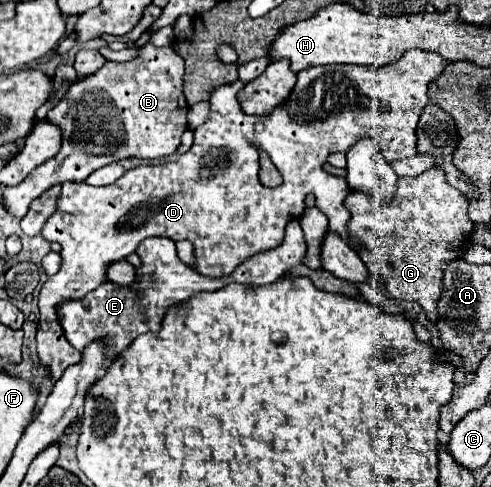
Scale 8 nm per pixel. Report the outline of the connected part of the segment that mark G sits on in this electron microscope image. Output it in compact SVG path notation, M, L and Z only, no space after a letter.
M435 166L429 172L423 172L417 178L399 178L397 192L389 202L377 202L371 194L351 190L345 198L345 208L351 212L351 218L347 222L347 234L361 244L359 256L367 264L369 272L385 284L387 294L393 300L415 300L425 310L427 318L432 323L437 321L437 302L443 288L443 274L447 268L447 262L457 260L457 248L469 246L469 238L473 232L473 222L469 220L469 202L463 192L449 186L445 178L445 170Z

